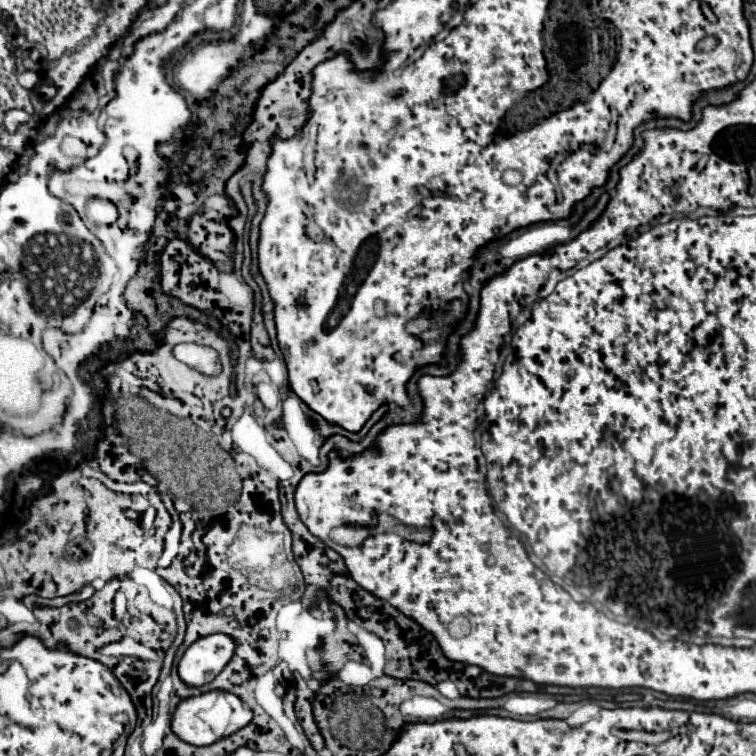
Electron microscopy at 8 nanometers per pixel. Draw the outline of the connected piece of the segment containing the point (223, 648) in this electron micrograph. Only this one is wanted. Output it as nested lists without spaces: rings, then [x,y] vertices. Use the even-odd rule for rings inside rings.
[[[226,633],[196,639],[178,663],[178,675],[186,685],[200,687],[210,683],[232,659],[236,641]]]

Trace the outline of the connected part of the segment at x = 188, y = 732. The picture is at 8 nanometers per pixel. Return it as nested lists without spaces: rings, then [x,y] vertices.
[[[208,691],[178,703],[172,715],[172,731],[190,745],[212,745],[232,735],[234,731],[246,727],[250,721],[252,721],[252,711],[242,703],[240,697],[228,691]]]

